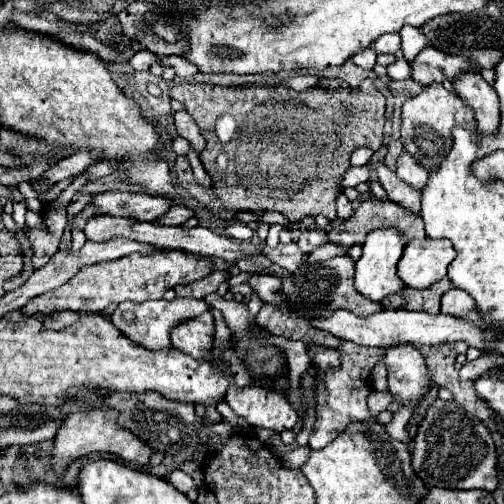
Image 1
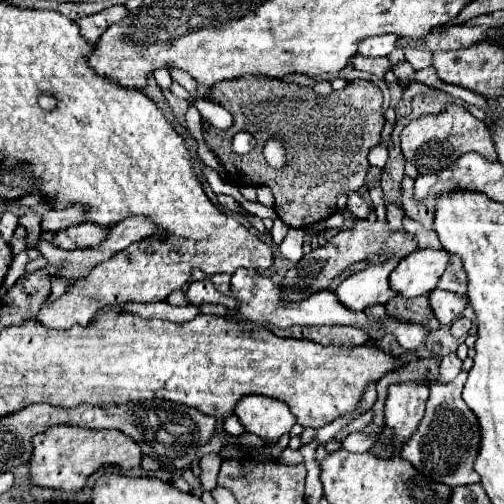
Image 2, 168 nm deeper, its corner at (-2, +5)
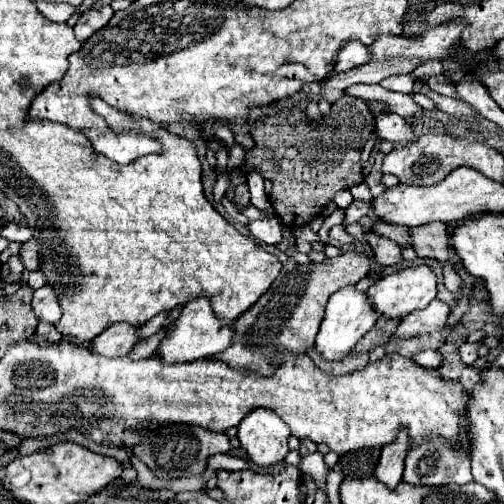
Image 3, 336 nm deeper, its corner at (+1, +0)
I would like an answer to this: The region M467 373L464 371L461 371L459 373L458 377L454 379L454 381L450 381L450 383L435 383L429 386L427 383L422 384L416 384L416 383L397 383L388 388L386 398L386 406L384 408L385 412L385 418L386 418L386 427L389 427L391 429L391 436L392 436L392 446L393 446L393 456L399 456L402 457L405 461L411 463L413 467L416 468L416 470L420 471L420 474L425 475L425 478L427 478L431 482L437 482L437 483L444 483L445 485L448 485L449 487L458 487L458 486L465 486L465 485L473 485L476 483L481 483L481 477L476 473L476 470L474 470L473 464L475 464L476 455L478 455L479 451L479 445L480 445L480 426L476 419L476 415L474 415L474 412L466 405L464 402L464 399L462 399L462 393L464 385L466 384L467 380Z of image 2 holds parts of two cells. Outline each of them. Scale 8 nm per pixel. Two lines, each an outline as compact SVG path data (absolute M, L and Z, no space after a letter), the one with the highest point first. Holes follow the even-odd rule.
M461 371L450 383L439 382L430 386L424 418L399 453L399 457L411 463L429 481L453 488L481 483L473 466L479 451L480 426L476 415L462 399L467 377L467 373Z
M397 383L388 388L384 408L386 427L391 429L393 456L399 456L424 418L430 386L427 383Z

